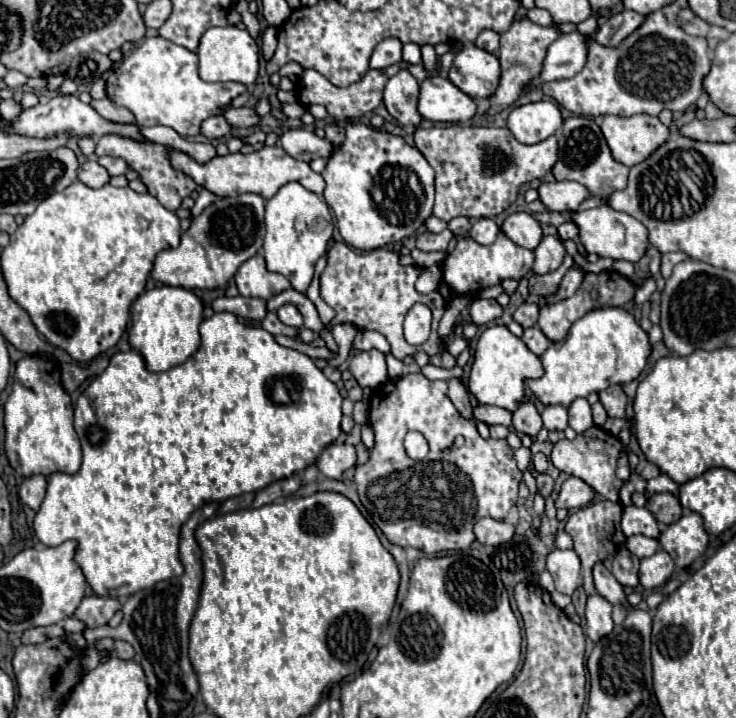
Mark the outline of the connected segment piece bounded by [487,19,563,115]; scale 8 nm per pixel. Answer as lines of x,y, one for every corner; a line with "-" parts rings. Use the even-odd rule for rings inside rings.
519,19
513,21
513,25
509,27
509,31
505,31
501,35
501,47
497,53
499,65
501,65
501,77
499,77
499,85
495,89
495,93
489,97
489,115
497,115
499,111
511,107
521,93
527,91
527,85
539,77
541,67
543,67
543,59
547,53
547,47
559,39
563,33
555,27
541,27
535,23
529,23
529,19

